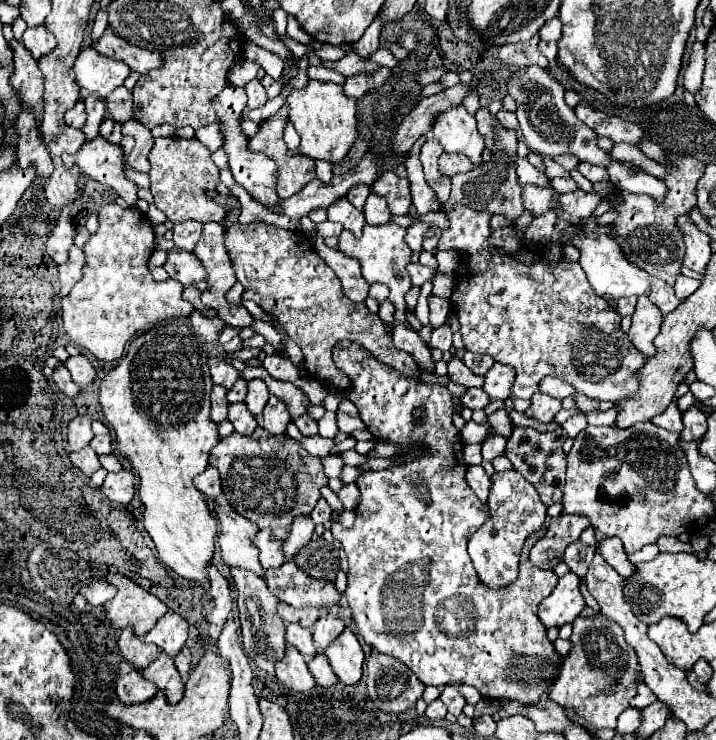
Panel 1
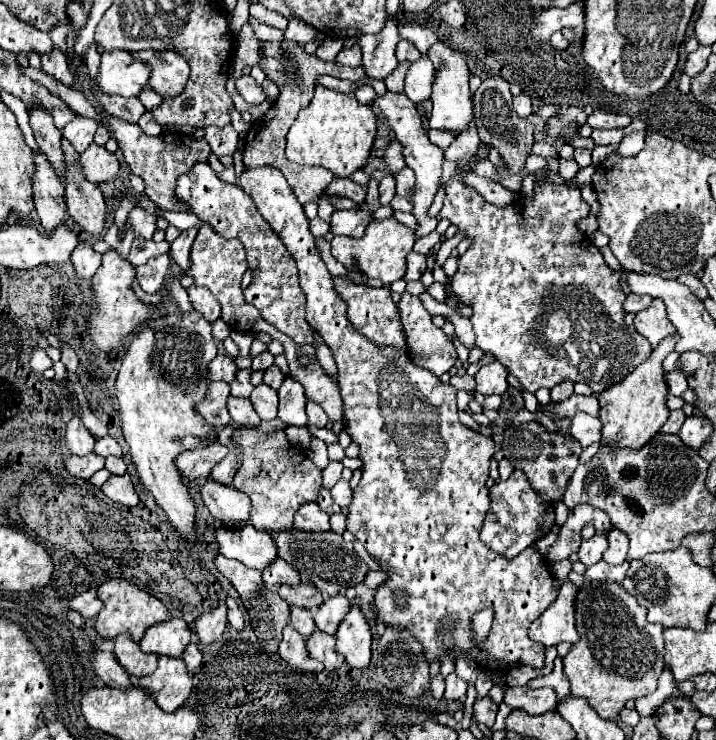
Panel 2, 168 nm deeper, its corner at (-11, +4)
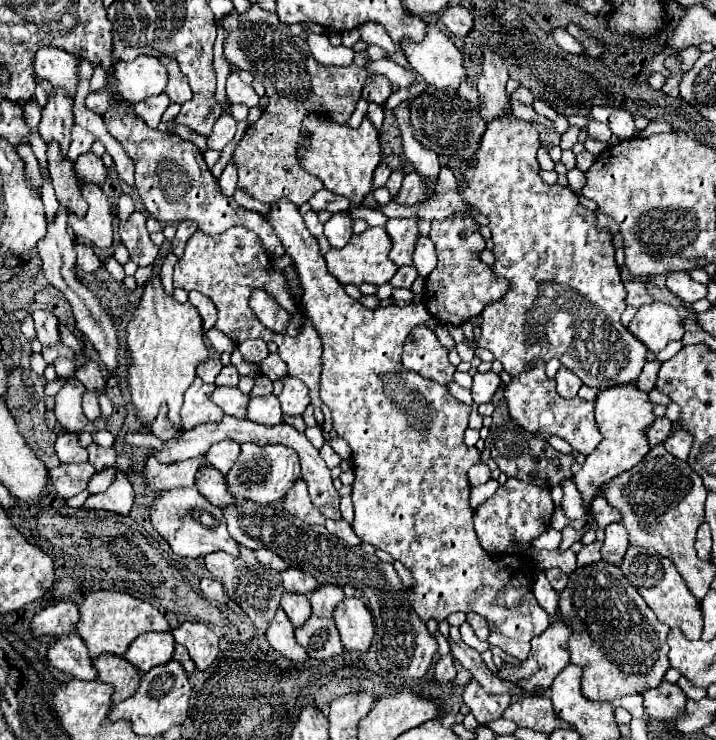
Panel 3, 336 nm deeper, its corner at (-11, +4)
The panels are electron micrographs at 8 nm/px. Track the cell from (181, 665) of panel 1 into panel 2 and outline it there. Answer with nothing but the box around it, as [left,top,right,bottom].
[183,642,203,670]

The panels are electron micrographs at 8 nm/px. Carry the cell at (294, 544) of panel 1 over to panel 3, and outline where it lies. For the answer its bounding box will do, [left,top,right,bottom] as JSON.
[283,478,325,524]

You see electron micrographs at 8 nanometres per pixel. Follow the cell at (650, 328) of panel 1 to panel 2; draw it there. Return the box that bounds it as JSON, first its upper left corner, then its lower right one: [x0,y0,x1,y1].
[635,298,675,348]

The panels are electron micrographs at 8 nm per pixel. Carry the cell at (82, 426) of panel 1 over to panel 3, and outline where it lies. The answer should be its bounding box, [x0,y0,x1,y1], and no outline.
[55,432,87,464]

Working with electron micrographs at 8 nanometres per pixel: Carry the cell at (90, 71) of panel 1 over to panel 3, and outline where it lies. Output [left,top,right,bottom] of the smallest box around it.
[113,56,167,104]

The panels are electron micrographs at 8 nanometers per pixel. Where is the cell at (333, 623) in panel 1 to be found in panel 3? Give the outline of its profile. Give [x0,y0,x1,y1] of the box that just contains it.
[311,584,345,616]

